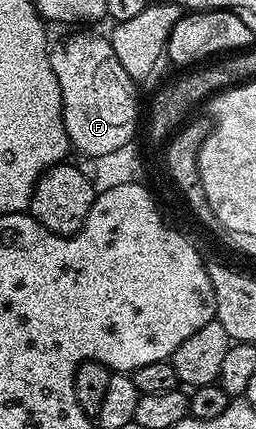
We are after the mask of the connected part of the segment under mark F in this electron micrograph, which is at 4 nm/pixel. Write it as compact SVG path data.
M76 31L49 48L50 65L63 96L63 123L69 144L89 159L107 155L130 143L138 121L138 87L118 62L107 36Z

